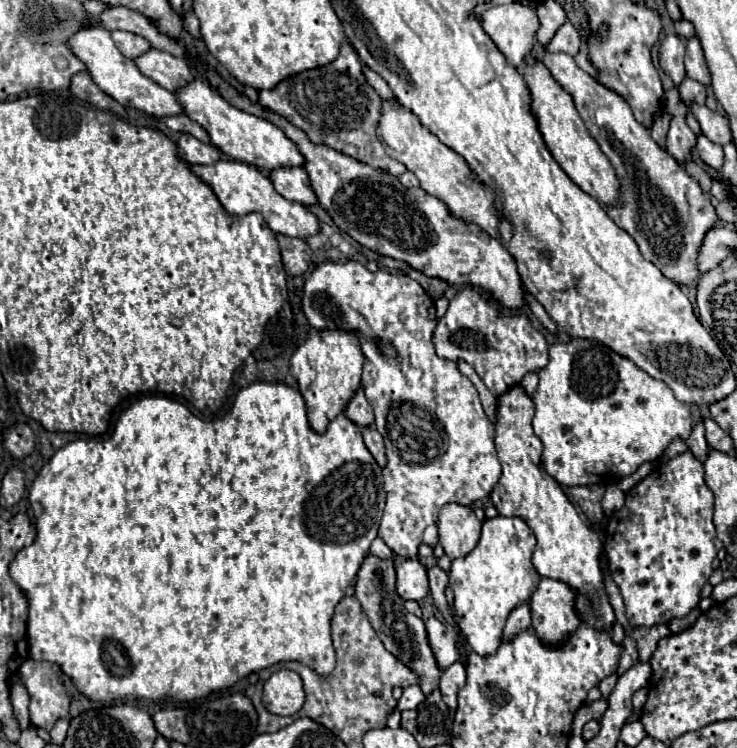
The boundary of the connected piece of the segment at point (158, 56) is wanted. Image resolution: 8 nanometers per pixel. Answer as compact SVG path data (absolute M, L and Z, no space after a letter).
M150 49L134 61L146 77L152 77L158 85L172 93L194 81L194 75L184 59L178 59L160 49Z

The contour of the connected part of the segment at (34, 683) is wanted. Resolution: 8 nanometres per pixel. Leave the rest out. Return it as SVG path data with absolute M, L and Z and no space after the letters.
M26 659L20 665L20 681L30 695L30 721L50 731L54 723L68 715L70 697L60 683L60 667L48 661Z

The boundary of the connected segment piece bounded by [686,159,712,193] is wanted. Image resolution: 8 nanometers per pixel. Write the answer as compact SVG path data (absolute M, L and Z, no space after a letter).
M688 161L686 163L686 171L700 183L700 187L704 189L704 193L710 193L710 185L712 185L712 179L710 179L710 175L702 169L702 165L700 163L696 163L696 161Z

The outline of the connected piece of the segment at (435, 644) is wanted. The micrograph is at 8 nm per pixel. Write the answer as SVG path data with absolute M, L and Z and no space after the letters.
M430 617L424 625L426 625L426 635L428 635L428 643L432 647L436 665L440 671L444 671L446 667L450 667L452 663L456 663L460 659L460 653L456 649L456 635L454 635L452 627L448 627L438 617Z

